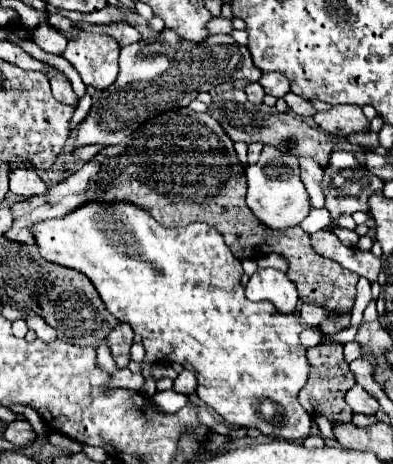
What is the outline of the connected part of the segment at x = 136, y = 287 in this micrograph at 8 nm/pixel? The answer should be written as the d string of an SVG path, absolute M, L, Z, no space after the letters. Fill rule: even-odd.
M89 202L89 204L83 204L81 208L77 208L77 212L69 212L69 216L33 224L31 232L35 236L39 254L45 260L49 260L53 264L59 264L59 266L73 268L77 272L83 272L93 282L93 286L97 288L97 292L99 292L101 300L105 302L107 310L117 320L129 324L133 328L133 332L143 338L143 346L145 346L145 352L147 352L143 364L153 364L153 362L169 362L169 364L173 364L173 362L177 362L185 370L191 370L195 374L197 382L199 382L197 384L197 396L233 426L257 428L265 436L275 436L275 438L283 438L283 440L303 440L303 438L309 436L311 414L297 400L297 394L305 386L307 376L309 376L309 362L305 358L305 348L299 342L299 334L301 334L303 326L301 326L301 322L299 322L299 318L295 314L281 314L269 302L251 302L251 300L245 298L245 288L241 286L243 266L233 256L233 252L223 242L223 236L213 226L195 222L195 224L189 224L185 228L165 228L165 226L157 224L157 220L153 220L149 216L149 212L145 212L143 208L135 208L135 204L125 204L125 202L113 202L113 204Z

